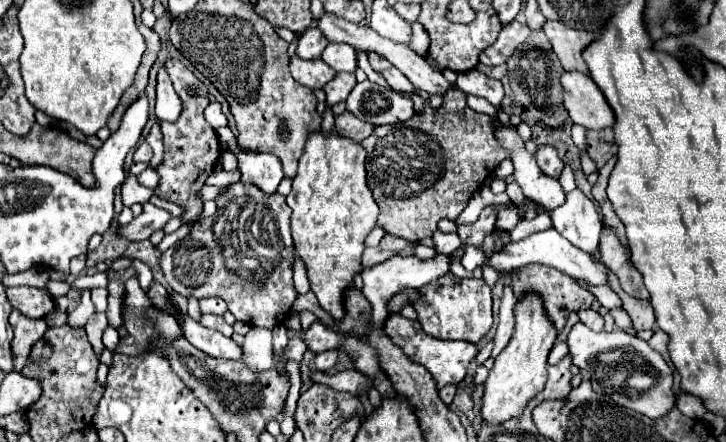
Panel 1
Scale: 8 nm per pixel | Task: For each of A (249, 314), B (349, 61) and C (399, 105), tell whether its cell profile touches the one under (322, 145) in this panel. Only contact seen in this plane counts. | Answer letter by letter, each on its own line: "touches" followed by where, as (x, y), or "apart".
A: touches (289, 226)
B: apart
C: apart

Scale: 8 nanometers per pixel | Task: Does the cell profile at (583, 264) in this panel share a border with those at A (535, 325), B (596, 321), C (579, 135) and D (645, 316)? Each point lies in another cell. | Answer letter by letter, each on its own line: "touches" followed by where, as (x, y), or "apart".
A: apart
B: apart
C: apart
D: touches (606, 277)

